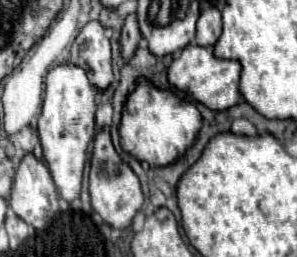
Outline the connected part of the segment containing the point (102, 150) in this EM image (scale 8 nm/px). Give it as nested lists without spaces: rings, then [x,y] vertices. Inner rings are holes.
[[[104,127],[94,141],[94,153],[92,153],[92,167],[90,167],[90,197],[94,211],[114,229],[126,229],[130,227],[134,215],[144,203],[144,195],[140,189],[140,181],[136,173],[122,163],[120,155],[116,153],[112,141],[110,141],[110,129]]]

